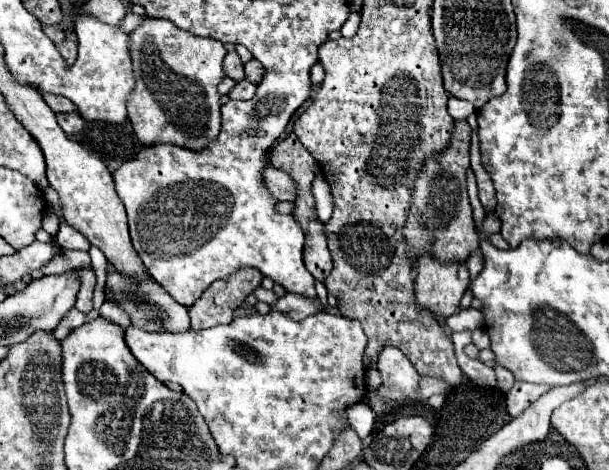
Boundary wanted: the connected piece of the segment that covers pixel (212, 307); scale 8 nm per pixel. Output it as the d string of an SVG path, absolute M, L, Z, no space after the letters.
M239 269L233 275L215 281L195 305L191 305L191 329L207 329L233 321L233 311L261 285L259 269Z

